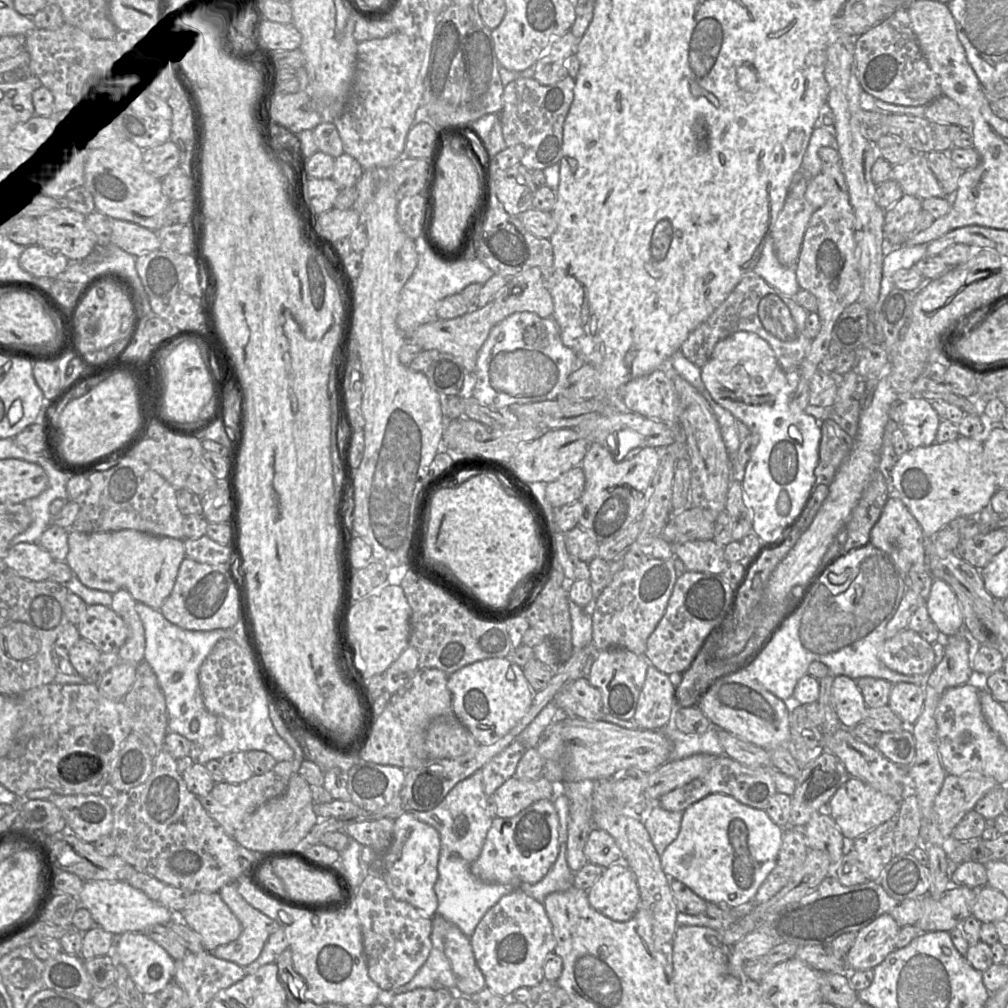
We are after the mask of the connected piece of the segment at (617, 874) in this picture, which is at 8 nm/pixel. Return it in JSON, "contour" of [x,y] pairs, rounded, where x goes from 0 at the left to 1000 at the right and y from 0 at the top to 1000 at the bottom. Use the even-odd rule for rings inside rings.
{"contour":[[[619,855],[599,861],[582,889],[590,903],[609,914],[623,914],[634,902],[634,880],[629,866]]]}

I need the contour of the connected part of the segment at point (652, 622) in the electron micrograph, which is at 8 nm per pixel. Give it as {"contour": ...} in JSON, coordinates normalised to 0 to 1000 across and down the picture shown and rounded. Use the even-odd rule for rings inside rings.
{"contour":[[[645,553],[630,563],[616,563],[595,589],[588,605],[588,644],[619,643],[639,650],[642,635],[659,610],[672,572],[667,556]]]}

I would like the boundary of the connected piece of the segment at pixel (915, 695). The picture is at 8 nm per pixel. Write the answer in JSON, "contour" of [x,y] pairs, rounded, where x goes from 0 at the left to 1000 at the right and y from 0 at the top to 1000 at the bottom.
{"contour":[[[886,679],[881,701],[898,717],[900,721],[906,718],[913,711],[918,695],[918,684],[903,679]]]}

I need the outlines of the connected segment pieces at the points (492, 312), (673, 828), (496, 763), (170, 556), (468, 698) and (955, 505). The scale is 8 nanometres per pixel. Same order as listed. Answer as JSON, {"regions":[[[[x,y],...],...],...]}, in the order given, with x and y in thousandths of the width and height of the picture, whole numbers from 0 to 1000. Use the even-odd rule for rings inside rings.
{"regions":[[[[534,265],[525,266],[505,276],[503,282],[482,304],[467,306],[453,315],[433,316],[417,322],[403,334],[417,342],[420,347],[435,347],[455,354],[461,367],[470,371],[474,349],[487,326],[507,312],[520,309],[529,310],[538,315],[545,315],[550,312],[548,294]]],[[[651,797],[644,810],[640,813],[638,817],[654,849],[672,831],[677,810],[677,805],[663,805]]],[[[511,734],[476,763],[479,784],[483,790],[489,789],[503,773],[510,771],[514,756],[521,745],[522,742],[516,735]]],[[[68,525],[68,547],[64,557],[73,570],[86,582],[110,589],[119,584],[126,585],[136,596],[158,604],[170,589],[178,563],[185,553],[183,537],[165,532],[154,532],[131,525],[107,528],[83,529]]],[[[502,652],[473,656],[455,664],[445,670],[443,683],[447,688],[449,708],[477,739],[490,738],[512,720],[525,704],[531,688],[521,673],[519,663]]],[[[951,433],[947,437],[903,444],[885,465],[887,490],[903,506],[918,533],[929,530],[949,513],[960,513],[982,499],[990,483],[976,464],[975,435]]]]}

